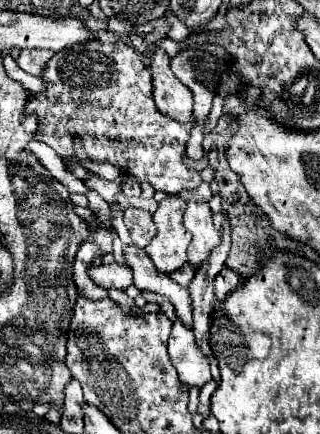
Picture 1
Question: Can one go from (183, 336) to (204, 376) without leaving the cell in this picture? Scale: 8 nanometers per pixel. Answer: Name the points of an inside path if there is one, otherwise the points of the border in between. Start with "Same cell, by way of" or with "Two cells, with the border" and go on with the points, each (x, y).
Same cell, by way of (195, 359)

